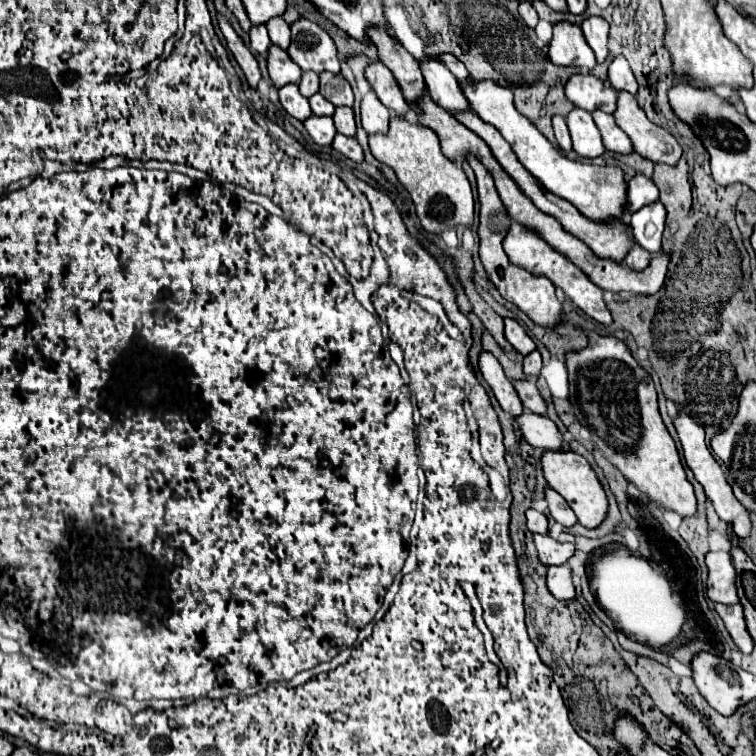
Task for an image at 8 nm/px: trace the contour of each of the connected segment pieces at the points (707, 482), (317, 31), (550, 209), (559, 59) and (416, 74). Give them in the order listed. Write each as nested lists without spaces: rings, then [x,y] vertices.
[[[678,406],[678,412],[674,416],[674,426],[676,426],[676,432],[678,432],[678,438],[680,438],[680,444],[682,444],[682,450],[684,450],[684,460],[686,460],[686,466],[694,472],[694,478],[702,484],[706,496],[712,500],[712,506],[716,510],[716,514],[732,524],[732,530],[736,536],[748,536],[750,532],[750,518],[748,518],[748,510],[742,508],[742,504],[736,500],[730,484],[726,482],[724,478],[724,472],[722,472],[722,466],[714,460],[712,456],[712,450],[708,448],[706,440],[704,440],[704,426],[696,424],[690,416],[686,416],[684,408]]]
[[[306,18],[292,24],[292,44],[288,54],[302,70],[312,70],[316,74],[326,70],[334,74],[340,72],[338,50],[332,38],[326,30]]]
[[[468,110],[468,112],[452,112],[452,116],[454,116],[458,122],[462,122],[468,130],[472,130],[474,134],[478,134],[478,136],[488,144],[488,148],[490,148],[492,156],[498,160],[498,164],[508,172],[508,176],[510,176],[510,178],[516,182],[516,186],[534,202],[534,206],[536,206],[538,210],[542,210],[542,212],[548,214],[548,216],[554,216],[554,218],[562,224],[562,228],[566,228],[566,232],[570,232],[572,236],[580,238],[582,242],[586,242],[586,244],[594,250],[596,256],[612,258],[612,260],[616,260],[616,262],[622,262],[622,260],[624,260],[626,252],[628,252],[628,250],[632,248],[632,244],[634,244],[634,240],[632,240],[632,236],[630,236],[630,226],[622,224],[620,220],[614,220],[614,222],[610,222],[610,224],[604,224],[604,222],[600,224],[600,222],[588,220],[588,218],[582,216],[570,202],[566,202],[564,198],[558,198],[558,196],[554,196],[552,192],[548,192],[546,188],[542,188],[542,184],[538,184],[538,180],[534,180],[534,176],[518,162],[518,158],[514,156],[512,148],[510,148],[510,144],[506,144],[506,140],[500,136],[500,132],[498,132],[494,126],[482,122],[472,110]]]
[[[568,22],[554,26],[554,38],[550,42],[548,58],[556,66],[578,66],[588,72],[596,66],[594,52],[586,44],[580,26]]]
[[[372,26],[366,30],[366,34],[378,50],[378,60],[382,64],[386,64],[392,70],[394,78],[398,80],[404,98],[408,102],[412,102],[418,96],[422,96],[426,92],[426,84],[422,80],[420,62],[396,38],[392,38],[384,28]]]

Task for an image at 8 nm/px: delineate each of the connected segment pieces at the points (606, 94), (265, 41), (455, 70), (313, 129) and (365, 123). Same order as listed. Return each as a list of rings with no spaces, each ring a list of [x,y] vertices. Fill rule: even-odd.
[[[576,74],[566,82],[566,96],[582,110],[602,110],[606,114],[616,112],[618,94],[612,86],[598,80],[592,74]]]
[[[264,24],[252,26],[252,30],[250,30],[250,46],[252,46],[258,54],[266,56],[268,48],[270,48],[270,36],[268,36],[268,30],[266,30]]]
[[[442,54],[440,58],[438,58],[440,62],[444,62],[448,68],[450,68],[450,72],[458,78],[458,80],[464,80],[464,78],[468,78],[468,72],[466,72],[466,66],[458,60],[458,58],[454,58],[452,54]]]
[[[310,116],[308,120],[304,120],[304,126],[308,130],[308,134],[312,136],[312,140],[318,146],[330,146],[334,136],[336,136],[336,128],[332,118],[320,118],[320,116]]]
[[[370,90],[360,104],[362,112],[362,128],[368,134],[386,134],[388,132],[388,122],[390,122],[390,110],[378,100],[378,96]]]

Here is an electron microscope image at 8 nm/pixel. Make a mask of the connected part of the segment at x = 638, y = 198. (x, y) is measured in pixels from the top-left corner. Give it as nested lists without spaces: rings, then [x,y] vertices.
[[[636,174],[628,182],[628,210],[630,210],[630,214],[638,212],[640,208],[648,206],[650,202],[656,202],[658,196],[660,196],[658,186],[650,178]]]

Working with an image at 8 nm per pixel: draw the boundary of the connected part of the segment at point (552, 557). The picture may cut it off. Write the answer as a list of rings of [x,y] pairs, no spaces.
[[[534,534],[534,544],[538,548],[538,558],[544,566],[552,566],[552,564],[564,564],[572,558],[574,554],[574,546],[572,544],[560,544],[556,540],[552,540],[550,536],[542,536],[542,534]]]

